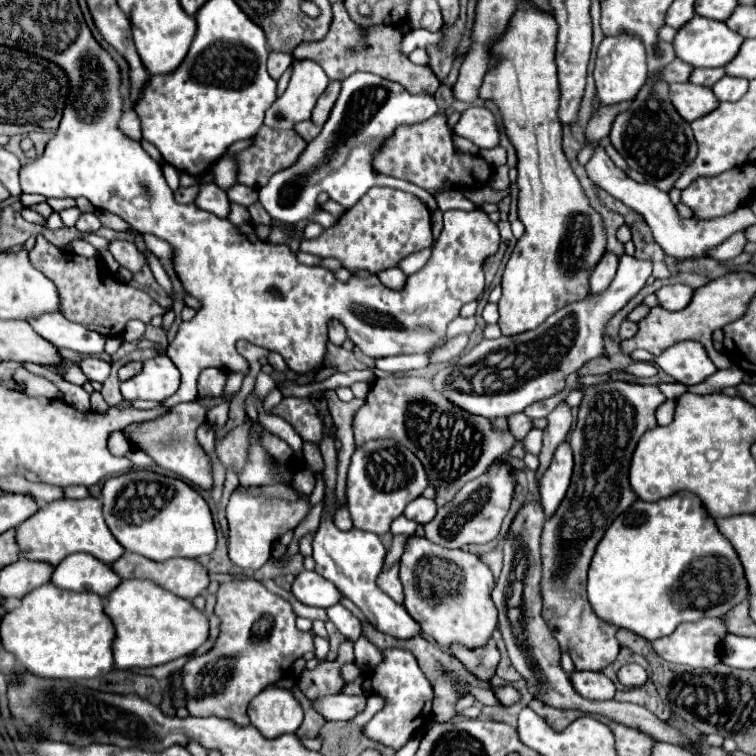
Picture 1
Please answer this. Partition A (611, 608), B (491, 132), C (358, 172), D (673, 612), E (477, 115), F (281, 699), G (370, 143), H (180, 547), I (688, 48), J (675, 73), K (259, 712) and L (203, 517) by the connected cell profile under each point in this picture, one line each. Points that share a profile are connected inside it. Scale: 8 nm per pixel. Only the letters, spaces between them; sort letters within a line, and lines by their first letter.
A D
B E
C G
F K
H L
I
J

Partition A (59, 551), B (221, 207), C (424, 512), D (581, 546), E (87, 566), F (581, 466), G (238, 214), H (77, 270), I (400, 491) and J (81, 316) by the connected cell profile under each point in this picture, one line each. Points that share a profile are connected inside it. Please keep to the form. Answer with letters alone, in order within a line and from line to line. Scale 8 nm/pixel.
A
B
C
D F
E
G
H J
I

